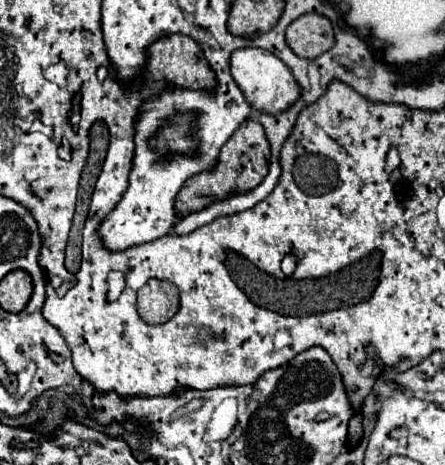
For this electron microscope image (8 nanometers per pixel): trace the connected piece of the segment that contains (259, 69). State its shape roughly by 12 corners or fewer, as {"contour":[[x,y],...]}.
{"contour":[[270,51],[230,55],[234,81],[258,111],[278,113],[302,93]]}

